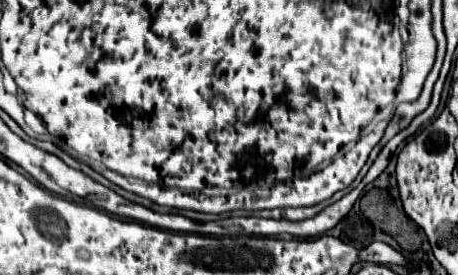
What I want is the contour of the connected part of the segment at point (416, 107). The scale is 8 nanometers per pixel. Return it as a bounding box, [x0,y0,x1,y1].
[385,71,439,135]

